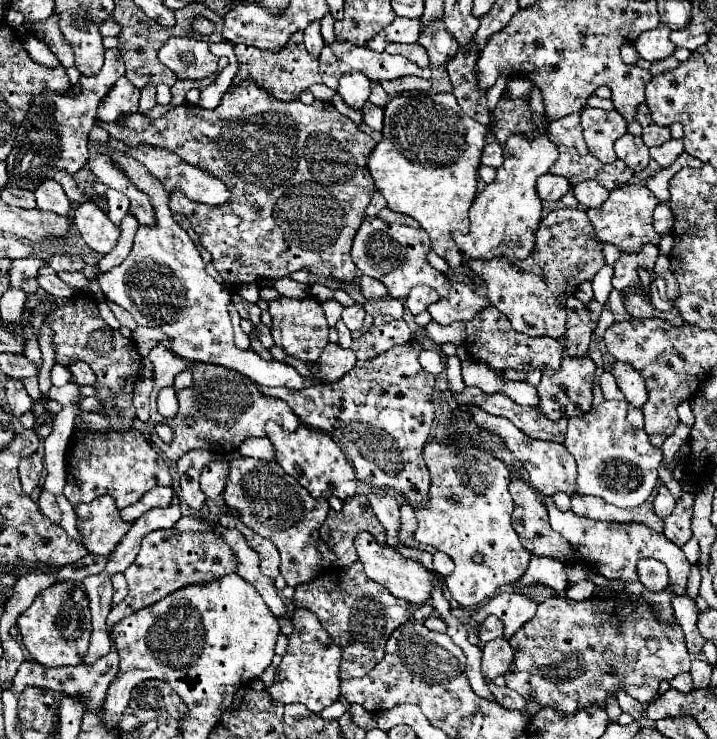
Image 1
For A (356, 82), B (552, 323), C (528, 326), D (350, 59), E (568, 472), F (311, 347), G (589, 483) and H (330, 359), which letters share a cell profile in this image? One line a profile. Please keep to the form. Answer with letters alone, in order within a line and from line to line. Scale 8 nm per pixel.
A
B C
D
E
F
G
H

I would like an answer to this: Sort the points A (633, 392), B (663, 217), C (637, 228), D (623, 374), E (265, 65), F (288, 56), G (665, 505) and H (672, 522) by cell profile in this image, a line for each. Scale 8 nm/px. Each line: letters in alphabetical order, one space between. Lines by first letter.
A D
B
C
E F
G
H

